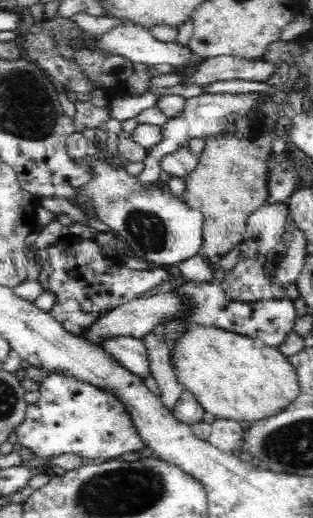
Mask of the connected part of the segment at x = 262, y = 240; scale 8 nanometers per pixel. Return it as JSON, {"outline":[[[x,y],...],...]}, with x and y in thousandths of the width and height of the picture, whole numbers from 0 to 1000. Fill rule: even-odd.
{"outline":[[[850,390],[792,417],[776,459],[764,467],[767,492],[786,498],[850,494],[895,467],[923,413],[920,394]]]}

